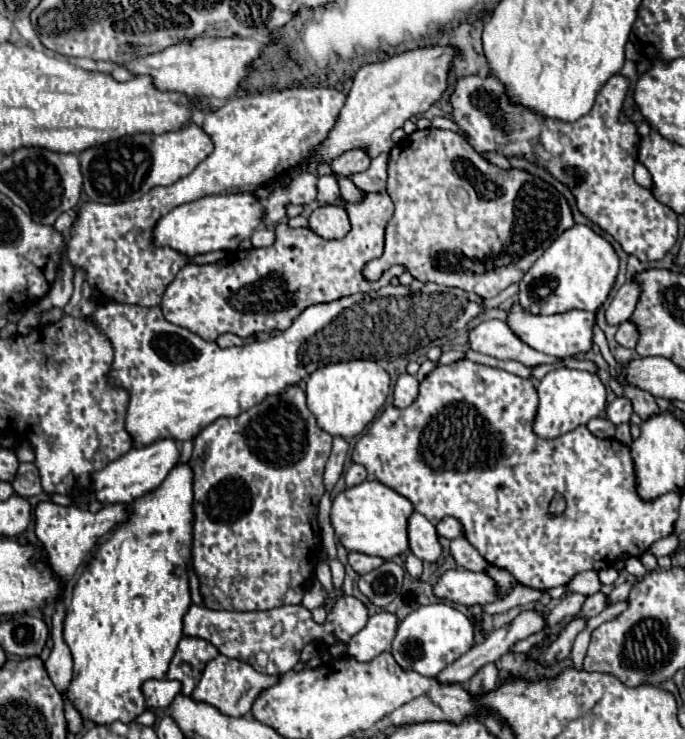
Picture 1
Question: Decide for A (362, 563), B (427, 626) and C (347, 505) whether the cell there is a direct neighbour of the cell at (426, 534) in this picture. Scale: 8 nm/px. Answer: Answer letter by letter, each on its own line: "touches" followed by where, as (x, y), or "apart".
A: apart
B: apart
C: touches (407, 531)

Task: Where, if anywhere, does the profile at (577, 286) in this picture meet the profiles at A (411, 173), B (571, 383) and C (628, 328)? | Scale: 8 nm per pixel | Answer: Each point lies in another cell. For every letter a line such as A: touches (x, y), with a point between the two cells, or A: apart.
A: touches (544, 251)
B: apart
C: apart

